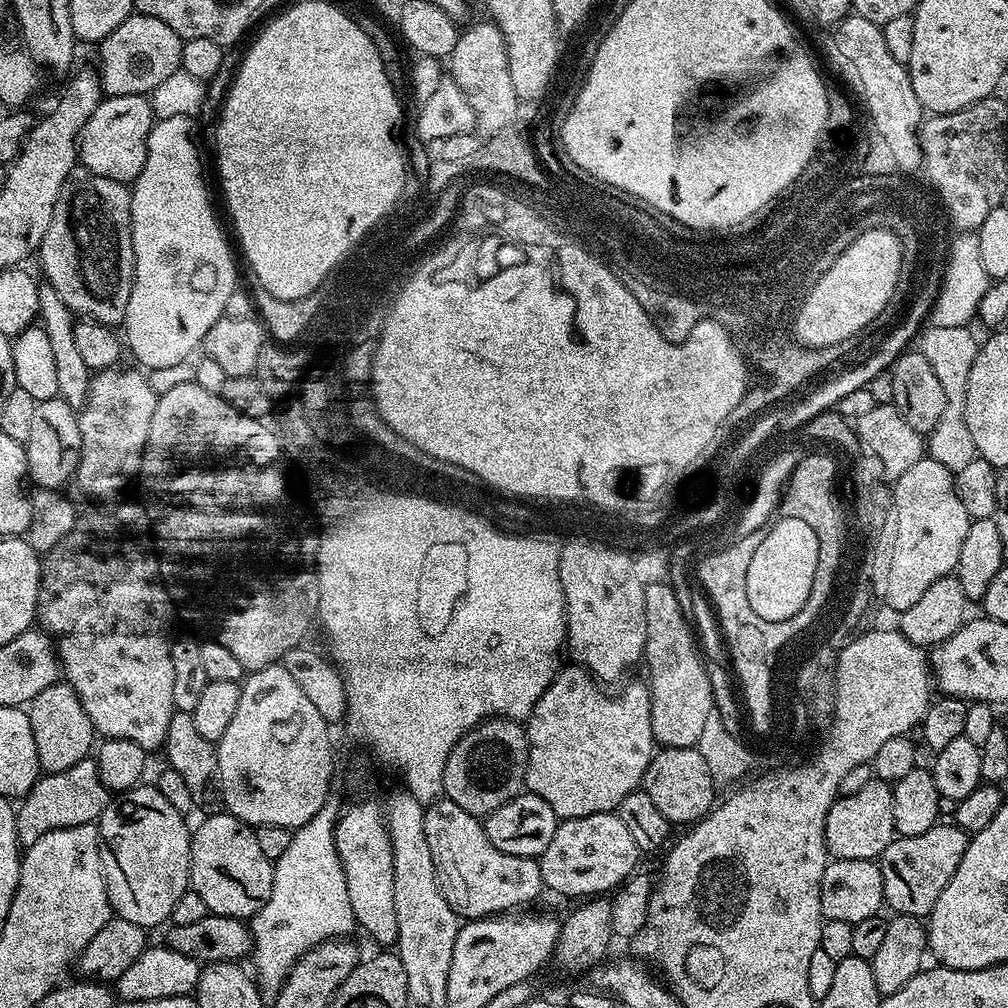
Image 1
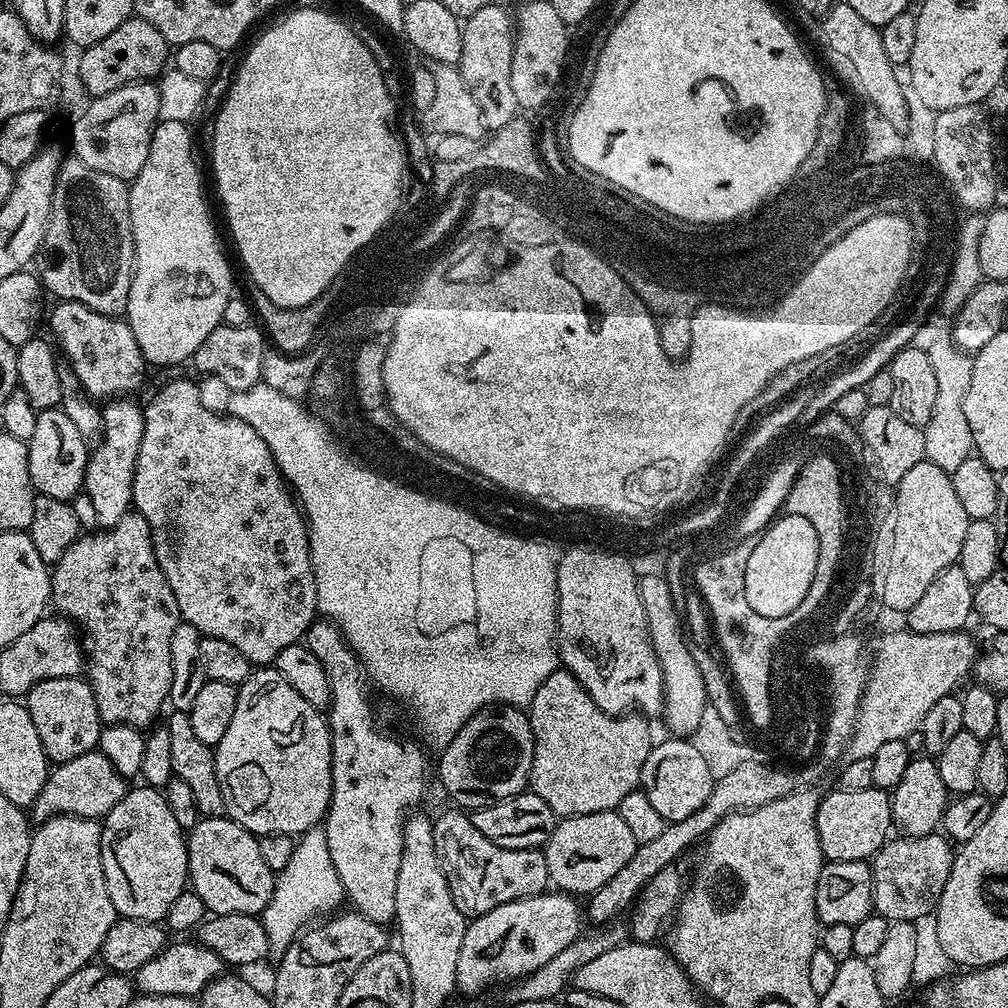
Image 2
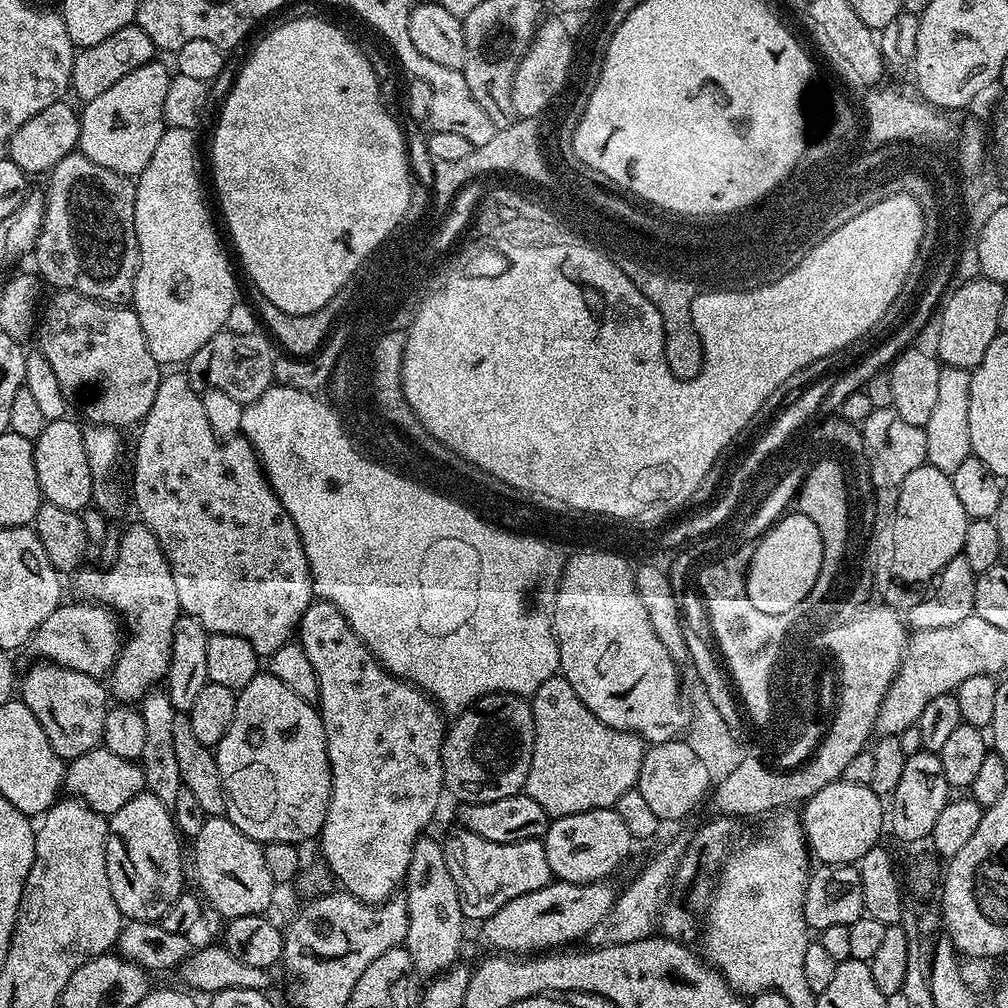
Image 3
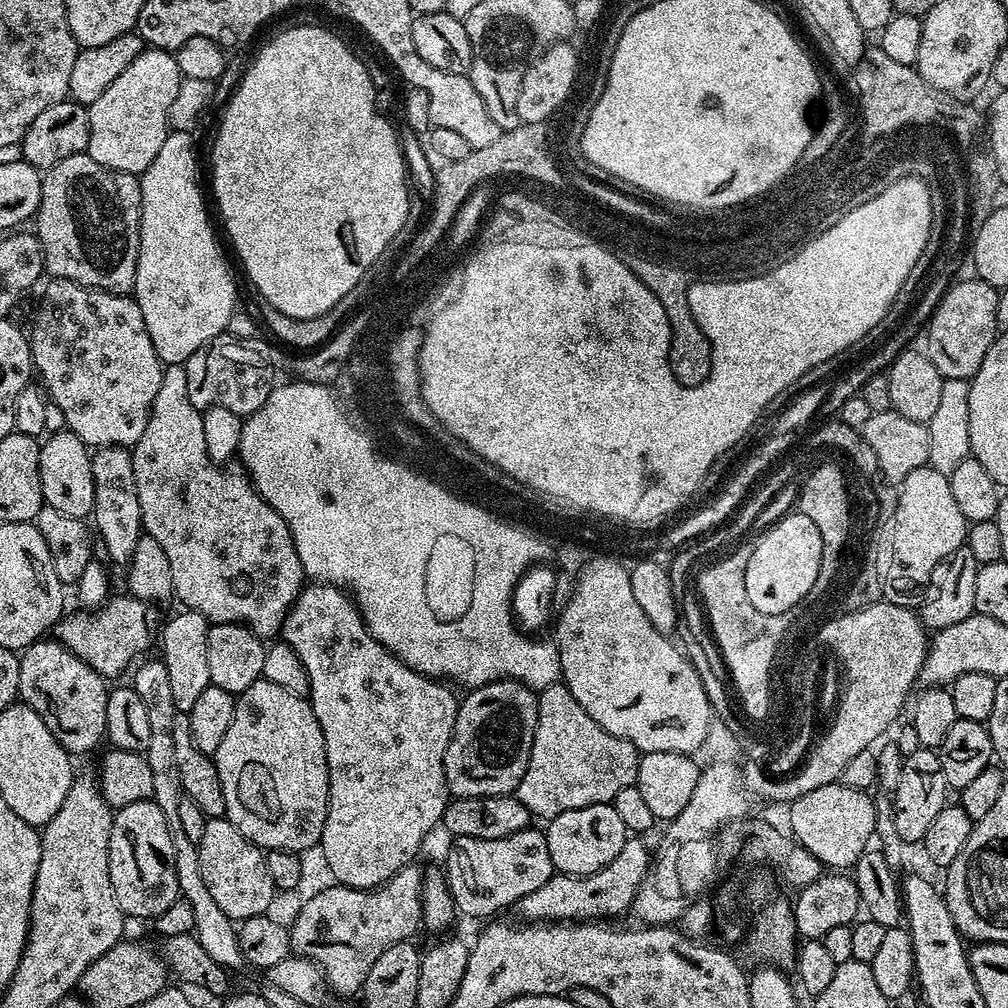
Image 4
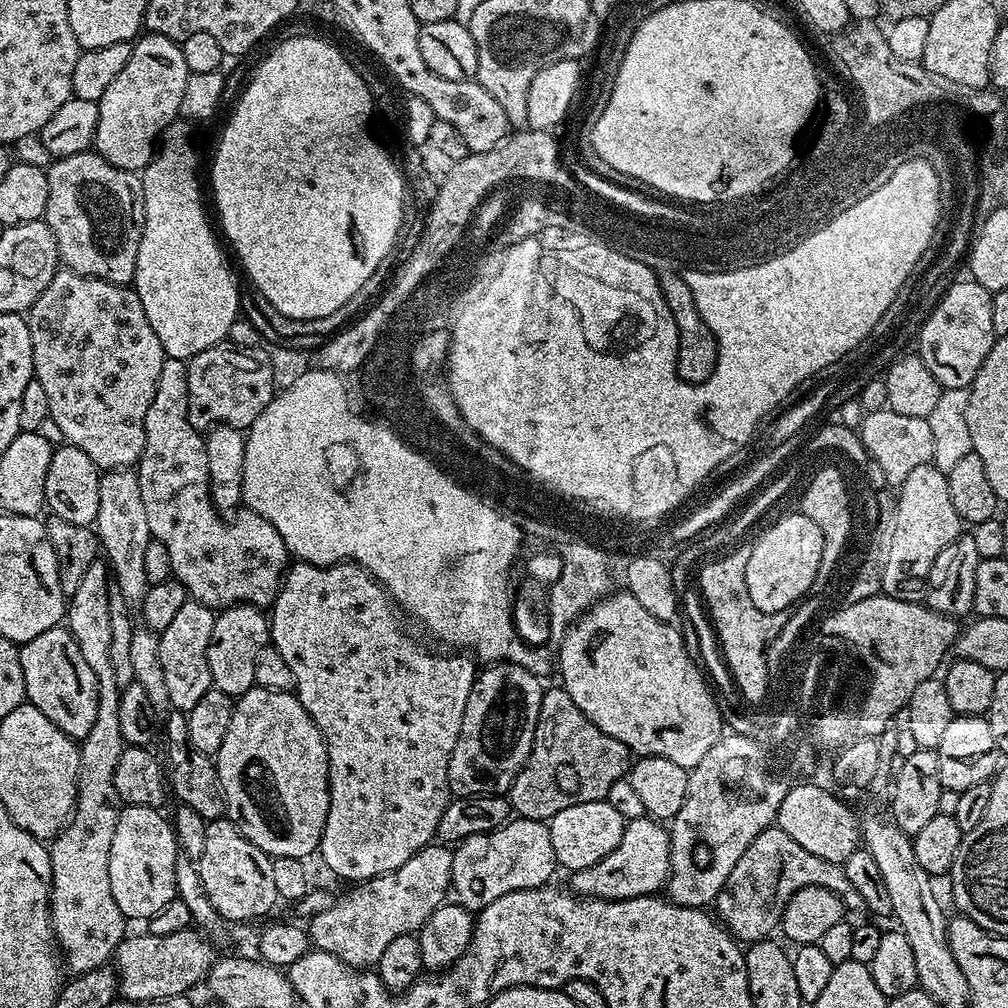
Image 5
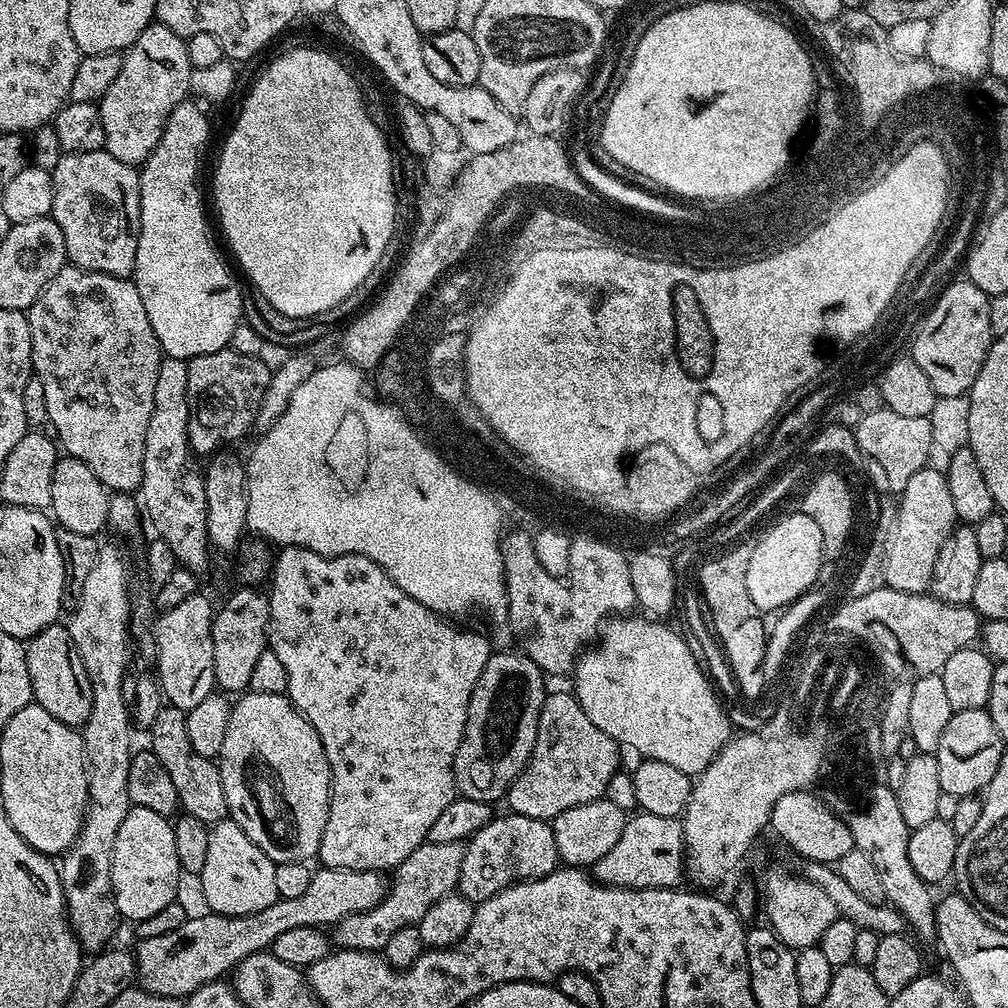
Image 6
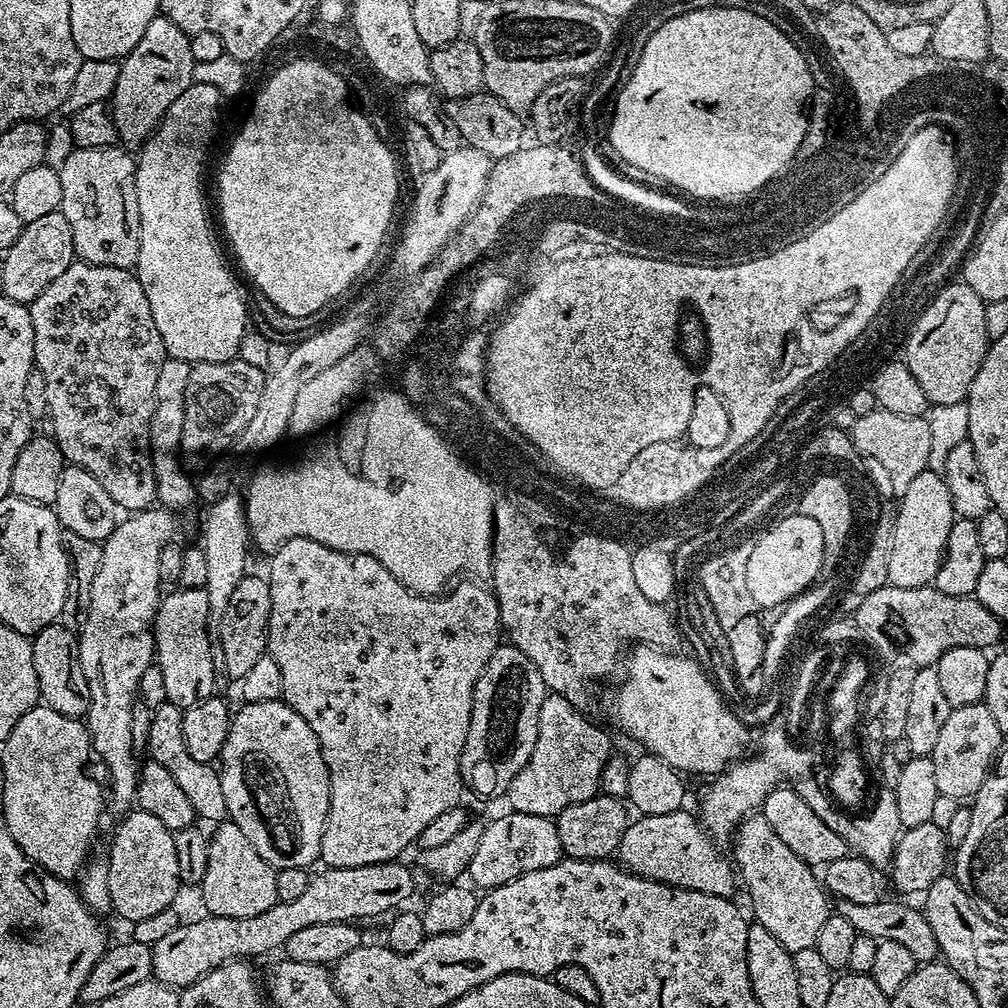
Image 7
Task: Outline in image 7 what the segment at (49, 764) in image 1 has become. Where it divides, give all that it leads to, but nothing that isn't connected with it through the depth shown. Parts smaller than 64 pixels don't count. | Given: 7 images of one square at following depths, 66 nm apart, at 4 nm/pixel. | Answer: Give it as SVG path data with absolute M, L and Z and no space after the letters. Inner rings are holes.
M57 622L37 632L31 637L31 641L34 674L38 674L41 701L48 707L58 710L58 714L77 718L87 717L90 706L90 686L86 682L86 674L82 674L77 633L71 632L66 626Z

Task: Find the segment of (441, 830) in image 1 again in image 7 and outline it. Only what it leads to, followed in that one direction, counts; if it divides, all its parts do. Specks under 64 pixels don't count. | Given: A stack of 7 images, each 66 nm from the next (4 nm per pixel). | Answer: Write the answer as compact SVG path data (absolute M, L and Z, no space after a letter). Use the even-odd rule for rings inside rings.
M511 810L505 813L505 816L492 821L489 819L485 823L482 839L478 841L478 851L474 858L470 858L466 876L477 889L497 888L522 874L530 874L530 870L554 866L564 856L562 838L558 838L553 817Z

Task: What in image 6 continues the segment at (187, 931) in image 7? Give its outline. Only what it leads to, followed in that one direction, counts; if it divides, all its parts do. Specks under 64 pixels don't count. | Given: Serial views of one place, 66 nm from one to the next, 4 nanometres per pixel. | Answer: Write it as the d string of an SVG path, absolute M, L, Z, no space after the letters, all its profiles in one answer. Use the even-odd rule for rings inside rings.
M321 867L313 871L310 887L299 898L277 898L273 904L266 906L266 910L258 910L258 914L193 915L184 920L178 930L170 930L170 934L146 938L137 943L134 955L139 987L155 996L187 998L203 984L211 984L231 973L238 962L250 958L250 954L271 949L272 943L281 934L286 934L286 930L294 930L297 926L334 926L350 914L378 906L378 902L388 895L389 887L389 881L382 872Z

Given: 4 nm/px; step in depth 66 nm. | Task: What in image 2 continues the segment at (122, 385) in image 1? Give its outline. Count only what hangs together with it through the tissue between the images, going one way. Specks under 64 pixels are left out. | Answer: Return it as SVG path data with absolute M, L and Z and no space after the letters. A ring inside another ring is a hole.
M130 398L109 401L101 411L104 435L96 450L89 453L83 491L88 496L101 529L113 528L132 506L133 476L136 473L138 450L144 433L144 411Z

